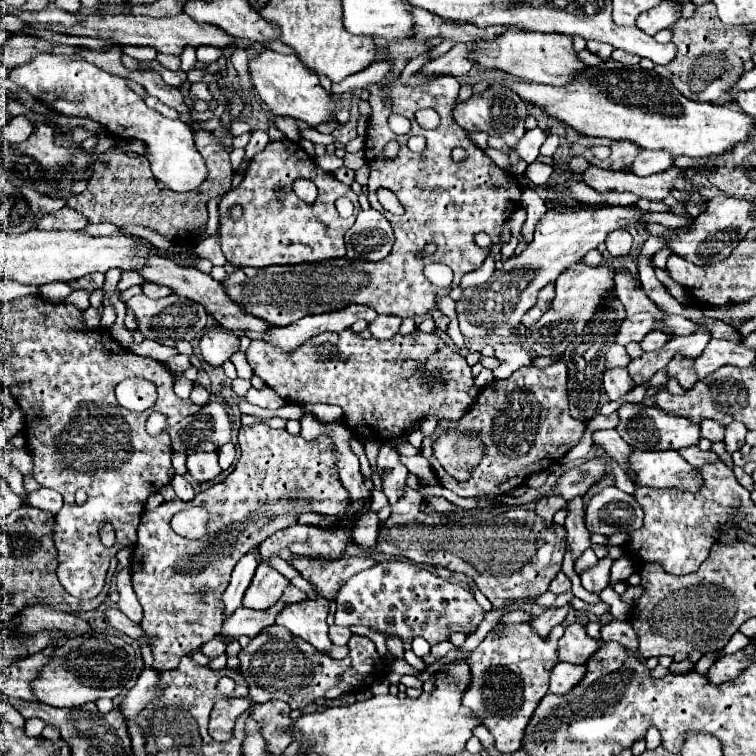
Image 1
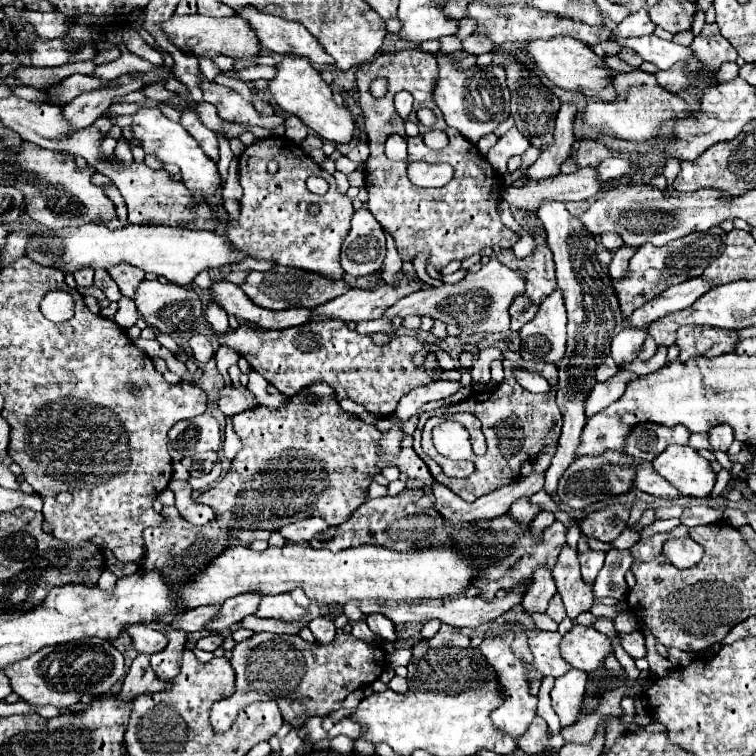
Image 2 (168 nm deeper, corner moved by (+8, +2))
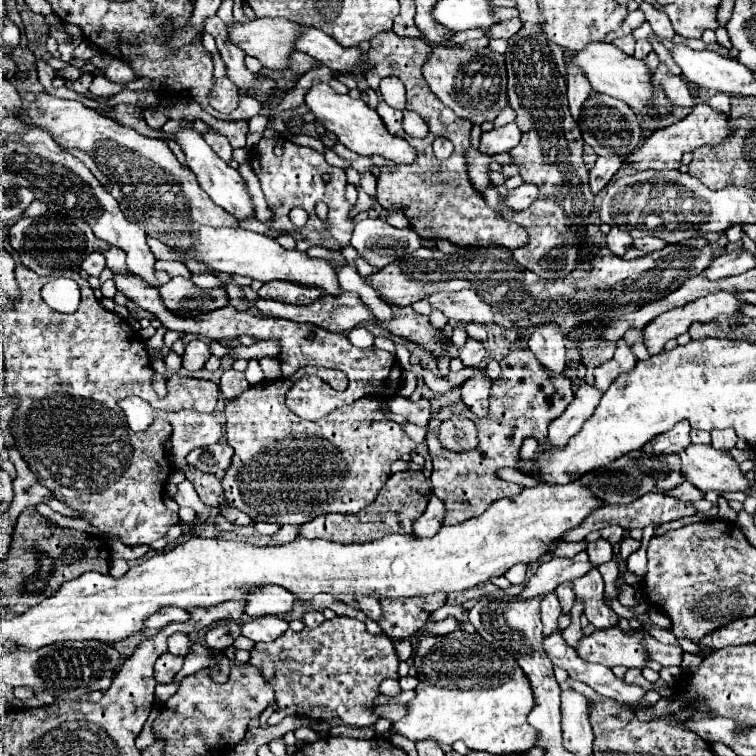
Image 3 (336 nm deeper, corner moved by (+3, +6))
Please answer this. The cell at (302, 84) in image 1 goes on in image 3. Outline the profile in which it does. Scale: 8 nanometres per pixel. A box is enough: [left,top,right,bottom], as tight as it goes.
[305,83,415,163]

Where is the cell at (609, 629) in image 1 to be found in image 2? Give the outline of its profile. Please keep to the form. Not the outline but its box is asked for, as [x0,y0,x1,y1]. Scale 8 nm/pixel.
[622,631,646,659]

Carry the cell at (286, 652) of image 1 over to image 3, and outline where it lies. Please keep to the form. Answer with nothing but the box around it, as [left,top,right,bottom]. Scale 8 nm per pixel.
[249,617,399,727]

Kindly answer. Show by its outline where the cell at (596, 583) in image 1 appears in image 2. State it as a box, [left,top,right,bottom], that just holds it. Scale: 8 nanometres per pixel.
[578,549,606,583]

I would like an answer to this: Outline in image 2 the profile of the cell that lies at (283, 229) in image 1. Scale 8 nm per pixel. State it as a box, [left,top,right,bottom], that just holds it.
[226,137,354,279]

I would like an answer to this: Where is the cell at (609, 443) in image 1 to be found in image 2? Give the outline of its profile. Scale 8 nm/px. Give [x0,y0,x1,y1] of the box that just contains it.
[634,463,680,499]

